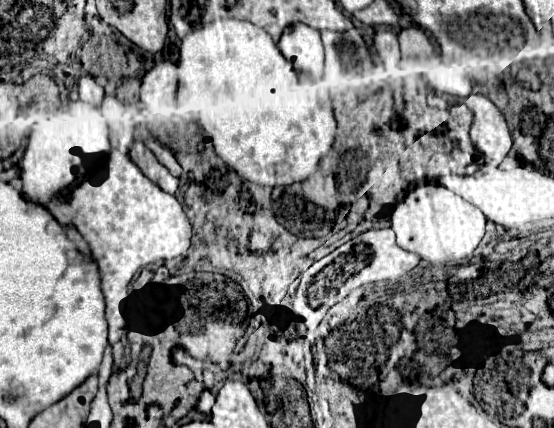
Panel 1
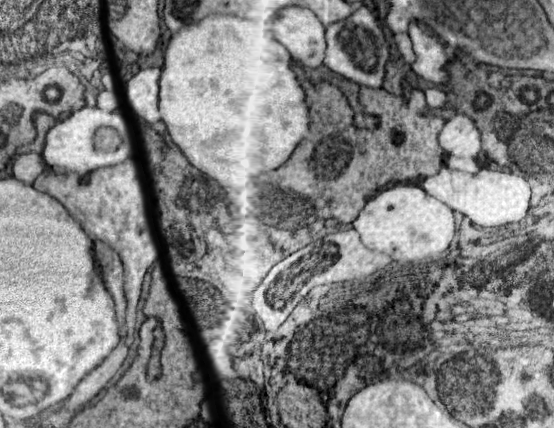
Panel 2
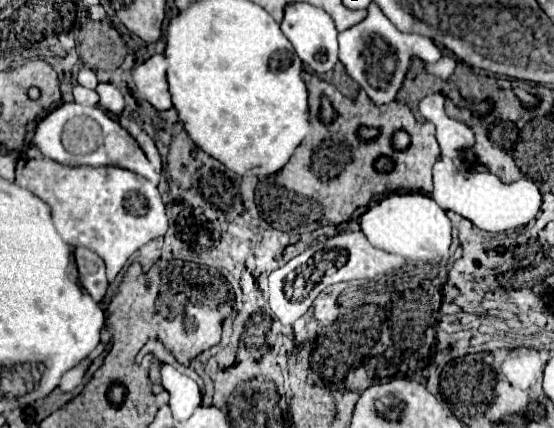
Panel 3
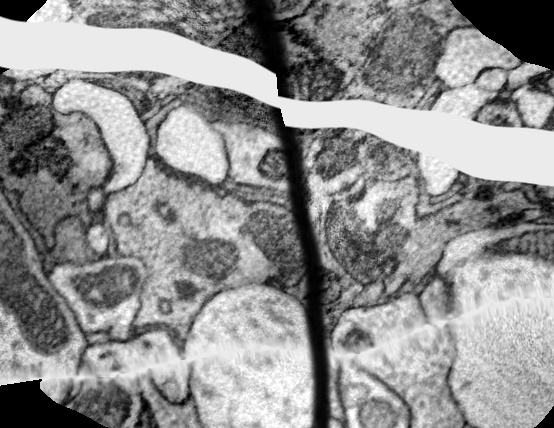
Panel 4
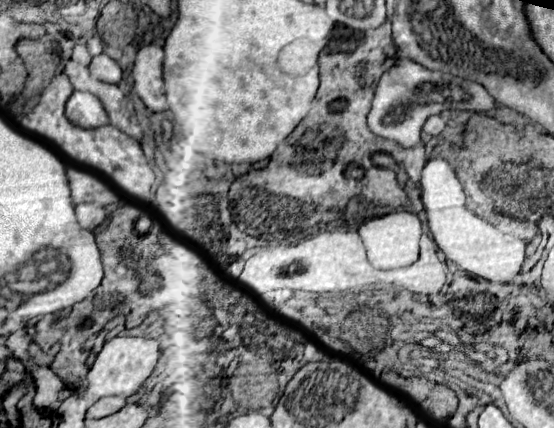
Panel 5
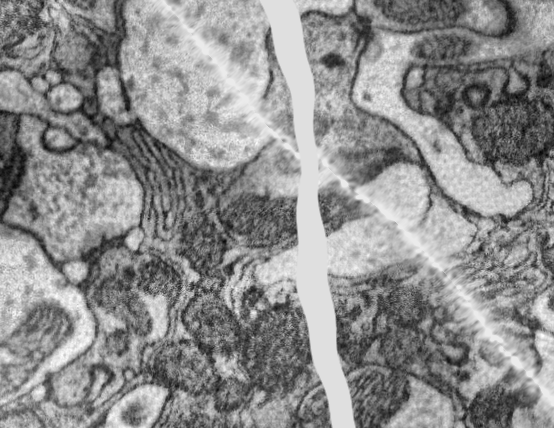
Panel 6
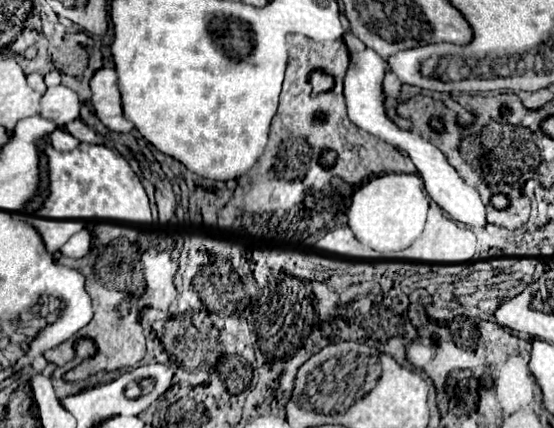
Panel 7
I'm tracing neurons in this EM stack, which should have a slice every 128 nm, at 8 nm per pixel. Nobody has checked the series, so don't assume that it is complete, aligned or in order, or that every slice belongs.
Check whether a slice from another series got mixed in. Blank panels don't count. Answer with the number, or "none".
none

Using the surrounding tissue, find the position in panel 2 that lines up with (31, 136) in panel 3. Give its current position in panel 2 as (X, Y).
(47, 139)

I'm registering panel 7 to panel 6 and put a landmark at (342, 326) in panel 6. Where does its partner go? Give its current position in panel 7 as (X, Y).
(326, 307)

